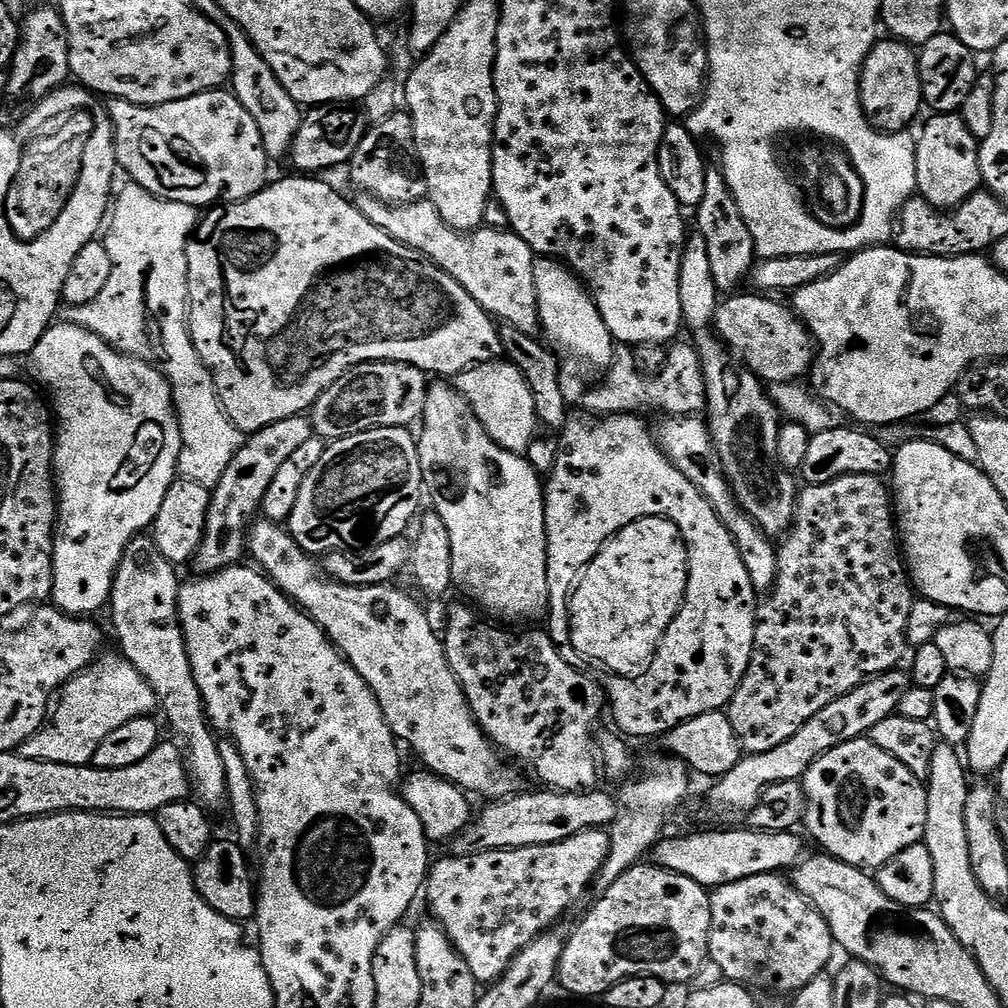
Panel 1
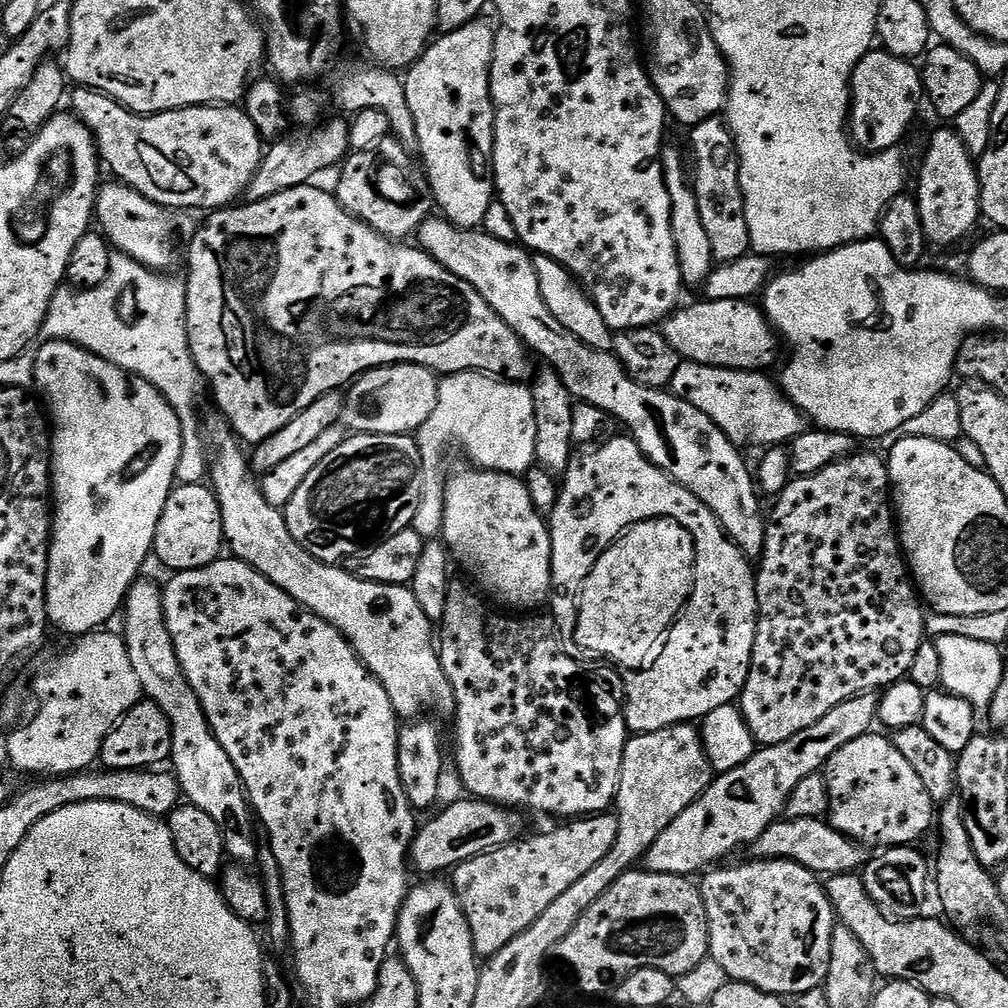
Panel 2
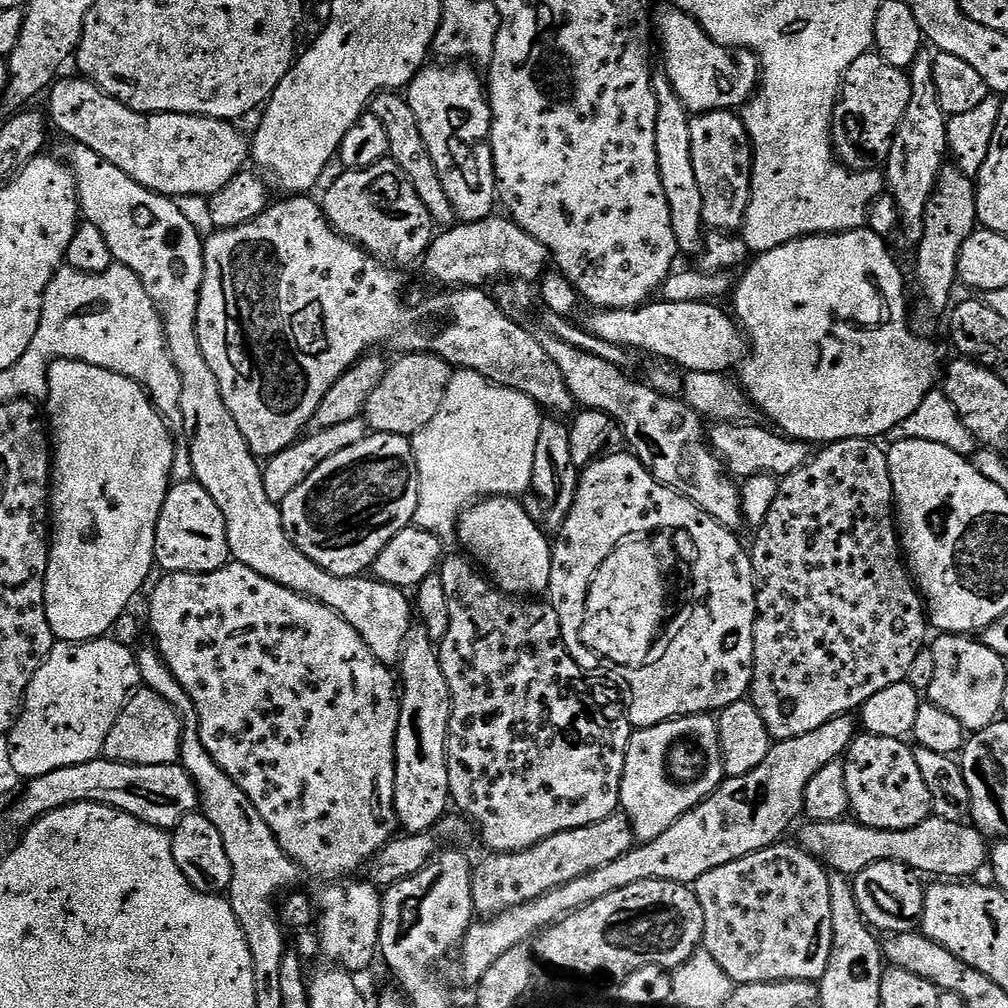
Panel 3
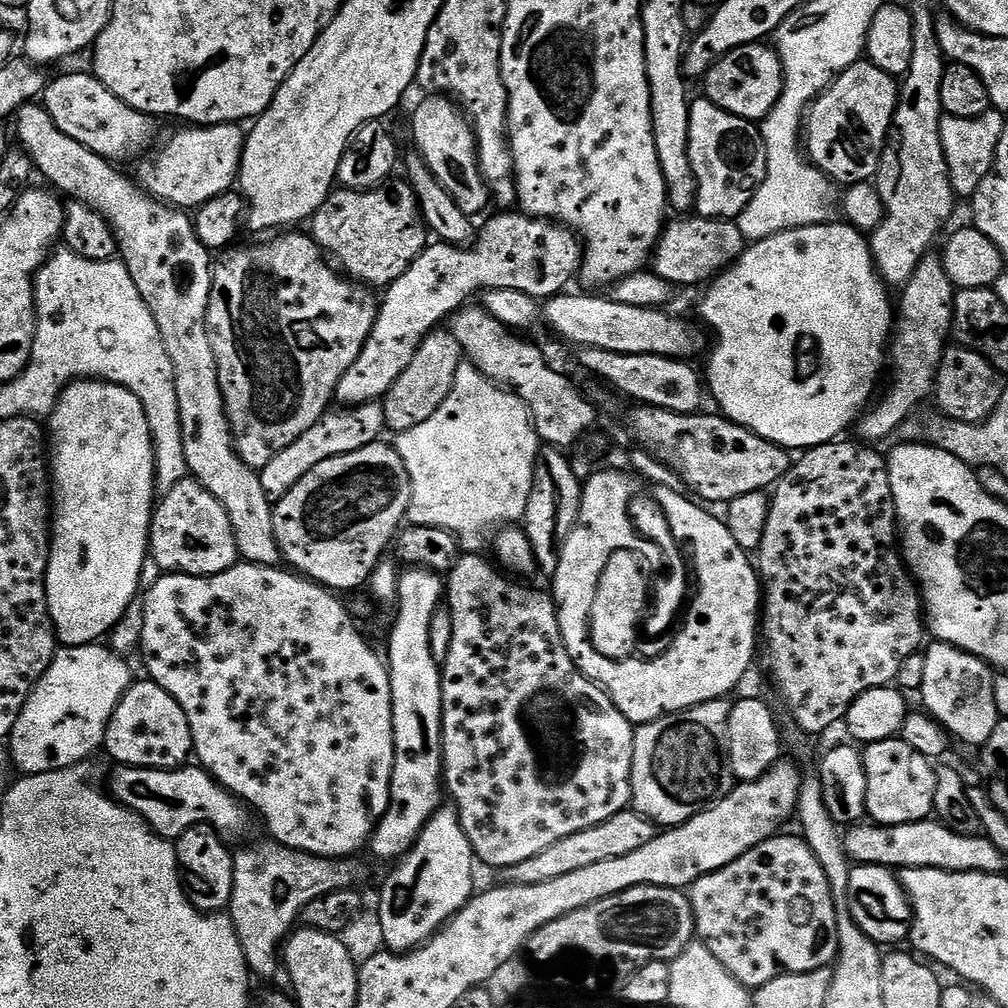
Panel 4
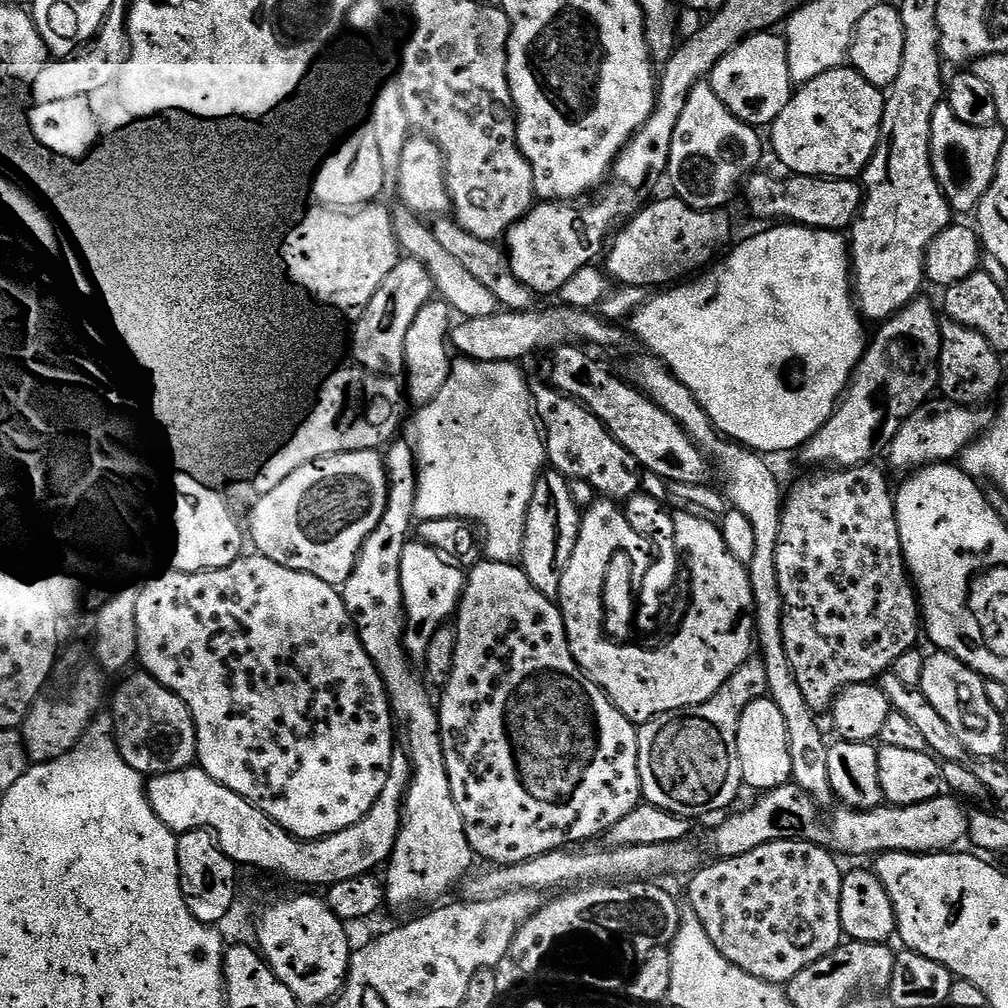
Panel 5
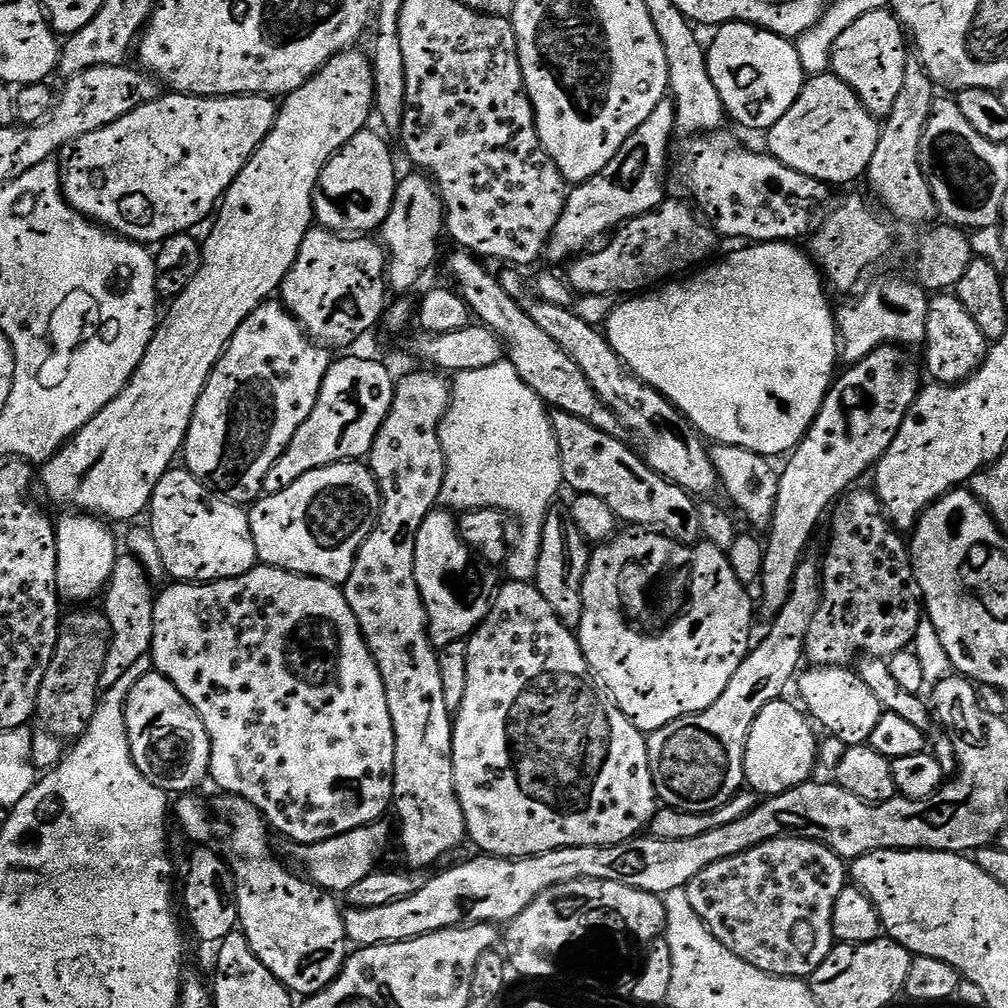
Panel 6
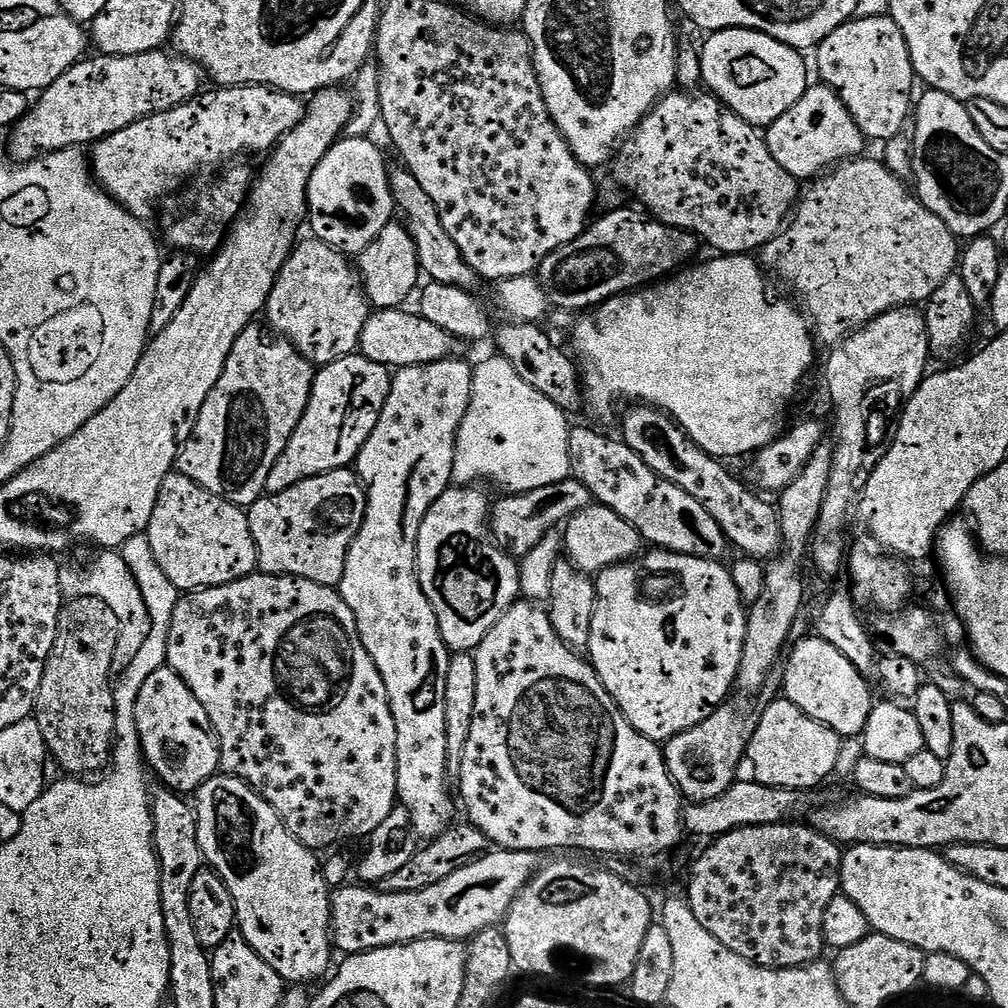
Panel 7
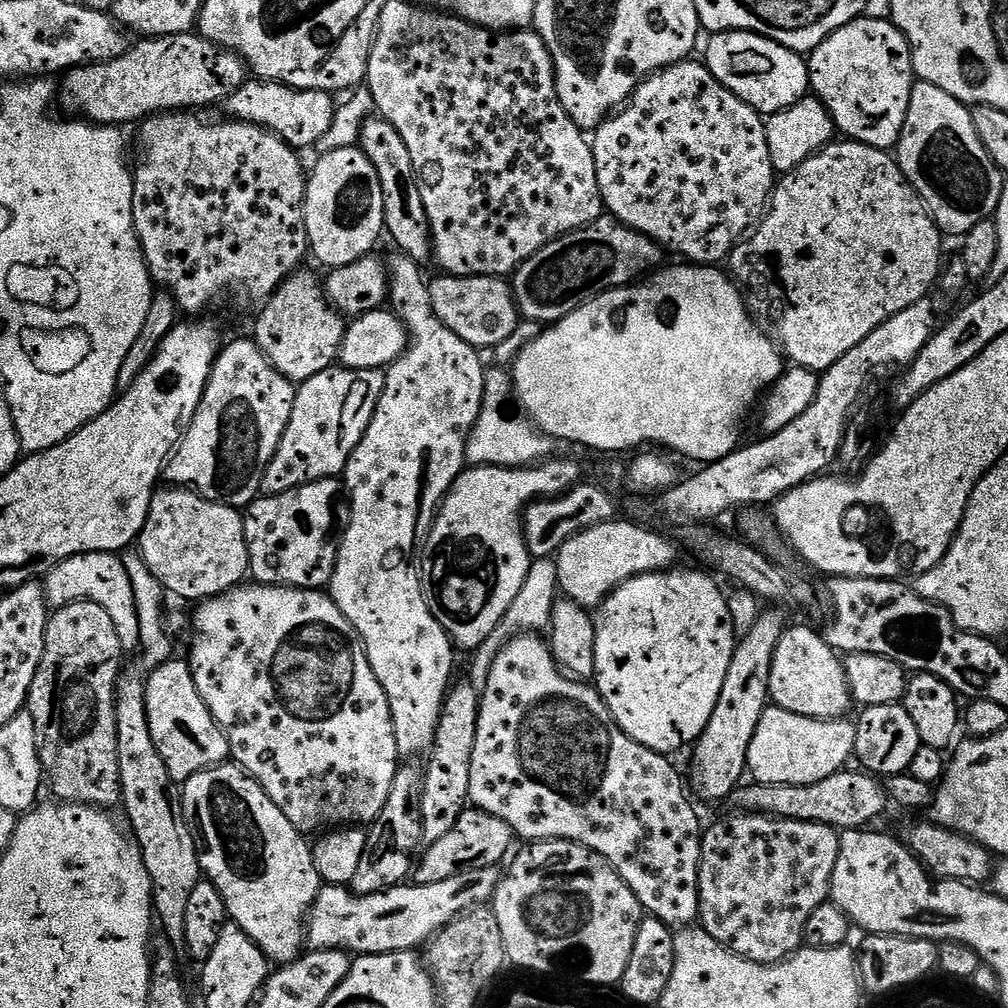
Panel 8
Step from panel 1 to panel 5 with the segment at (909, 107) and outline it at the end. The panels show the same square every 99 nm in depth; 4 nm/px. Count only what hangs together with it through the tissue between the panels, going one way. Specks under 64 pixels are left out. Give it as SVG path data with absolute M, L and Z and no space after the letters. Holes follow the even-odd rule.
M841 66L826 70L826 74L818 74L818 78L803 85L795 93L794 99L784 107L780 117L770 125L771 151L772 148L776 151L777 158L789 168L789 173L798 176L824 176L828 180L856 180L863 177L882 143L885 103L885 93L871 84L858 69Z

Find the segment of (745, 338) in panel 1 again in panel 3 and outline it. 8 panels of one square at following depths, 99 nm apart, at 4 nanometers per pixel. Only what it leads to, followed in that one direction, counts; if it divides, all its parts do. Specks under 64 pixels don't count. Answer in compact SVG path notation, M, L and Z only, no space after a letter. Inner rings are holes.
M702 301L678 302L677 304L658 302L645 303L639 308L610 308L607 310L593 311L593 316L586 321L587 327L598 338L616 344L625 350L637 348L640 352L649 352L660 360L669 360L680 368L685 368L685 373L692 372L718 372L727 373L727 368L735 369L741 363L746 352L746 340L738 327L737 321L728 316L719 308L716 302L704 303Z

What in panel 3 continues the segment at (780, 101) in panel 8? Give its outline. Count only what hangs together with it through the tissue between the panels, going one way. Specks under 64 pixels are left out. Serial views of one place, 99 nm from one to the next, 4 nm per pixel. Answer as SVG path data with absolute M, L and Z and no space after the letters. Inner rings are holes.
M680 8L666 9L660 16L660 28L658 24L658 44L664 47L663 75L668 77L689 113L736 110L749 103L754 80L736 65L732 57L735 55L729 49L714 43L706 35L699 19L687 16Z

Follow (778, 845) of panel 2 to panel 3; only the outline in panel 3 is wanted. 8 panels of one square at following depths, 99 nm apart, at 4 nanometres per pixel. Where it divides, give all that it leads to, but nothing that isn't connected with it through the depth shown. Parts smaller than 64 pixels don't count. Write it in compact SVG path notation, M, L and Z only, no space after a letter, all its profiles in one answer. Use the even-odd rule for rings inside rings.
M931 815L910 830L878 830L852 818L830 822L805 823L800 832L799 847L831 871L855 878L874 862L898 862L917 874L933 872L936 878L972 878L980 867L988 864L989 841L983 832L968 824L946 822Z

